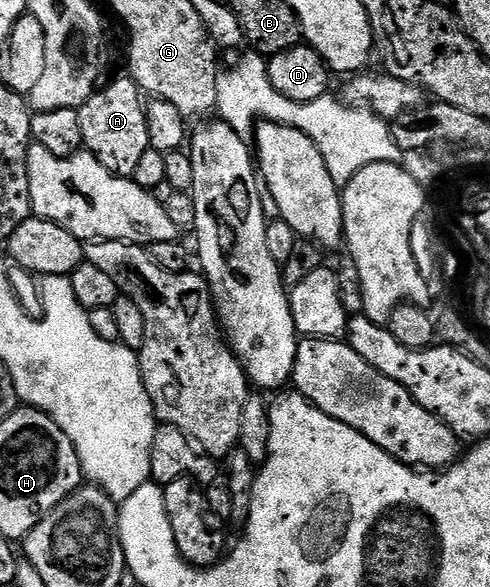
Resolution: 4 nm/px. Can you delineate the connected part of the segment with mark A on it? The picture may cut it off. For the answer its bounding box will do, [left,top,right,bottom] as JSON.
[79,78,150,178]

